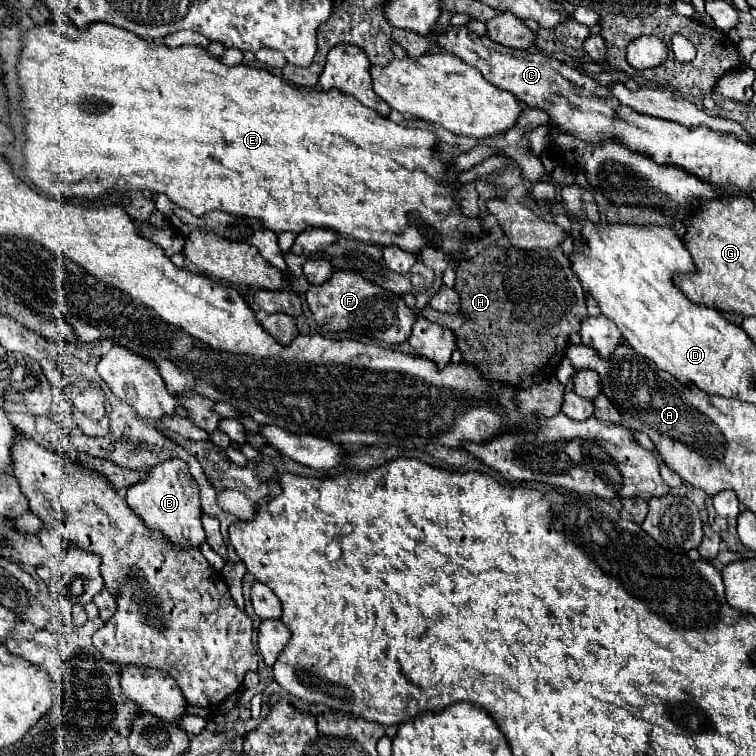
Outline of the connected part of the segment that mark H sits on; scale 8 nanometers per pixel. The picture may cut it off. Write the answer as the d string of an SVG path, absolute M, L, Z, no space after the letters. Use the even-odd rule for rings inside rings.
M486 246L478 254L464 256L456 268L456 292L460 294L458 314L440 314L432 306L426 306L422 312L430 322L438 322L450 328L456 336L456 346L462 352L466 362L482 362L482 372L490 380L504 384L530 388L542 380L556 376L556 368L568 346L568 338L574 332L580 332L580 322L588 316L586 296L580 286L578 276L570 268L568 256L560 248L552 250L518 250L514 246Z

